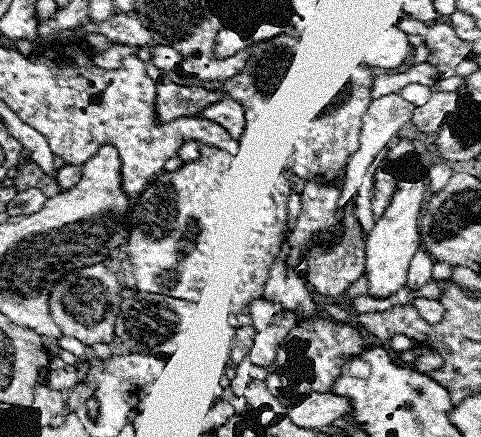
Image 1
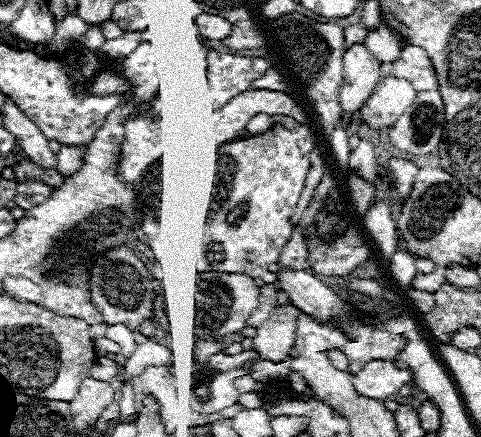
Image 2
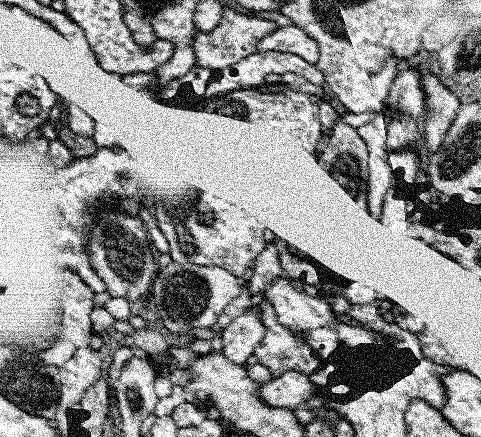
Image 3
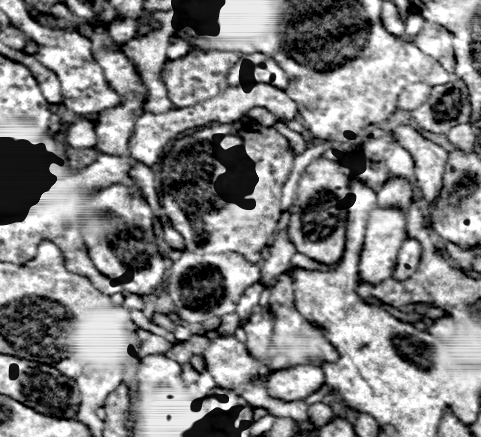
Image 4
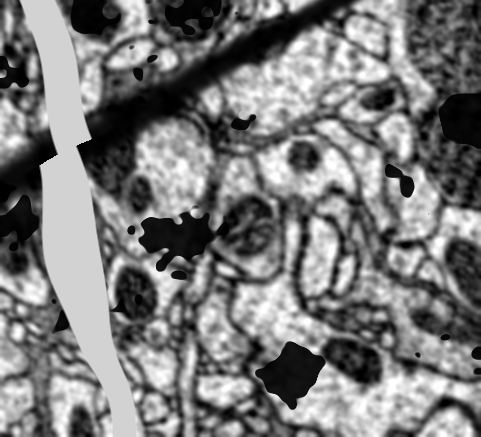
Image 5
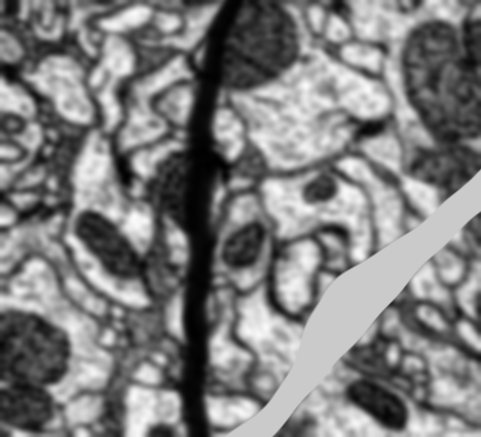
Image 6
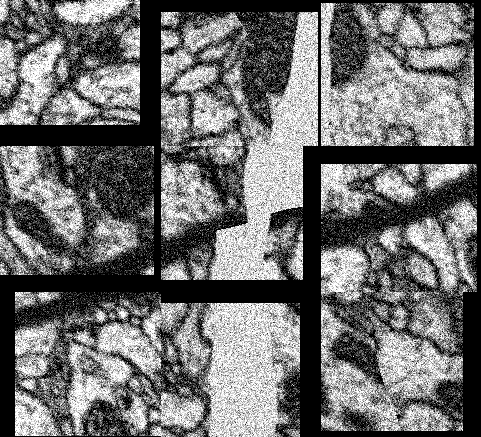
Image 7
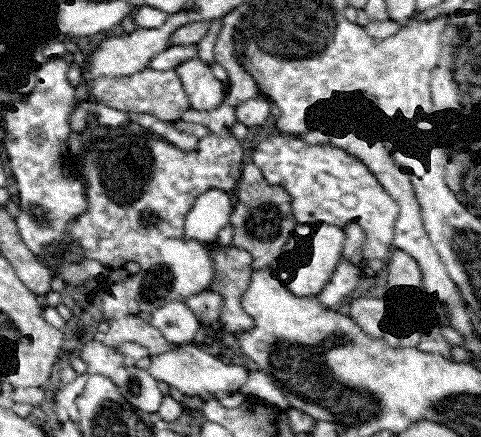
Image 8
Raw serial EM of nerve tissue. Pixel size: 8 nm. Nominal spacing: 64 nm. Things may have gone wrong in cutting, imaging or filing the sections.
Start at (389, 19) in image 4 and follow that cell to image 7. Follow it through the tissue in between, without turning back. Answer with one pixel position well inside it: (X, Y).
(388, 17)

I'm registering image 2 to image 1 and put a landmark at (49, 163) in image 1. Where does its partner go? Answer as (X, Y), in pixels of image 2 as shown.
(47, 150)

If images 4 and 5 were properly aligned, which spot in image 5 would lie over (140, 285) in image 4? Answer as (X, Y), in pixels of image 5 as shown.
(33, 299)

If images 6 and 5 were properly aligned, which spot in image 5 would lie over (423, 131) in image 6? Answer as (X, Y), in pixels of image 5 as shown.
(434, 102)

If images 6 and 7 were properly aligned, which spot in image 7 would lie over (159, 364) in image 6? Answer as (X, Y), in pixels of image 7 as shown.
(102, 326)

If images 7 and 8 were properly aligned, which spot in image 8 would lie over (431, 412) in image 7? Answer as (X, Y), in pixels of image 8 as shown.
(443, 426)

